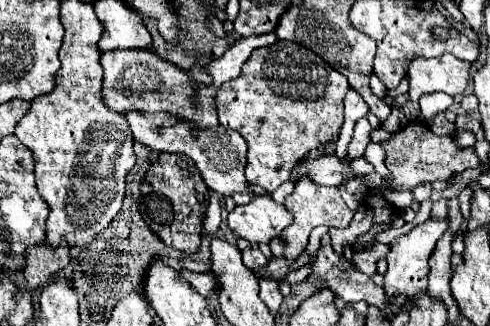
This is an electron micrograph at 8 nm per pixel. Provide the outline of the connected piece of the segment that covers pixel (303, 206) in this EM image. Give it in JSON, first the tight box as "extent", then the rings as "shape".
{"extent":[282,177,354,261],"shape":[[[302,177],[300,181],[296,181],[294,193],[286,197],[286,209],[292,213],[294,221],[282,231],[282,239],[286,241],[286,249],[284,249],[284,257],[288,261],[296,259],[308,243],[308,235],[314,227],[318,225],[326,225],[326,227],[348,227],[348,223],[352,221],[354,213],[346,207],[346,203],[340,197],[340,191],[336,187],[324,187],[324,185],[316,185],[312,179]]]}

